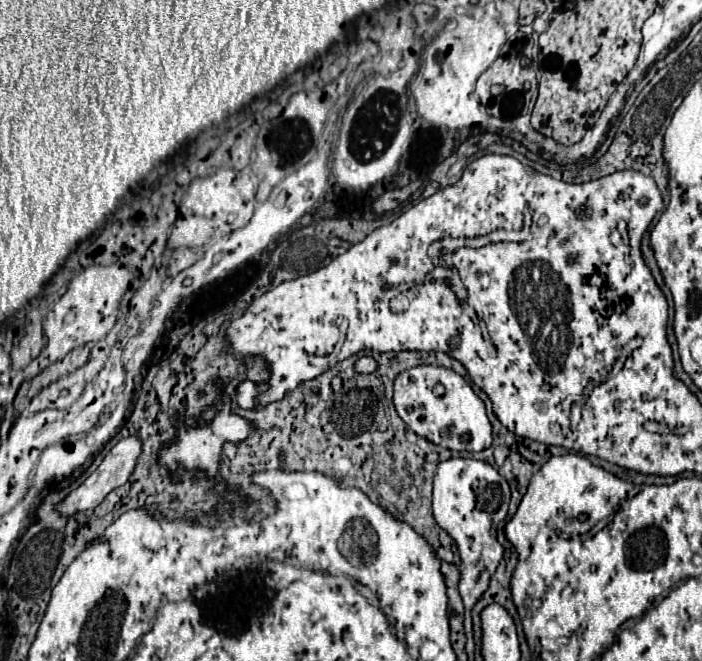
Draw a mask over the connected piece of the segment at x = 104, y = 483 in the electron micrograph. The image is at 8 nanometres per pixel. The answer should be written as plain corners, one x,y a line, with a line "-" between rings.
135,436
119,440
103,458
99,468
59,504
59,512
71,516
83,510
93,510
109,492
131,478
139,456
141,450
135,450

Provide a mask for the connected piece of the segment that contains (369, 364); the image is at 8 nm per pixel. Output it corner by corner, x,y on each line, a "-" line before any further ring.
363,356
363,358
359,358
357,364
355,364
355,370
361,372
361,374
371,374
371,372
375,372
377,368
379,368
379,364
377,364
377,360
375,360
373,356

